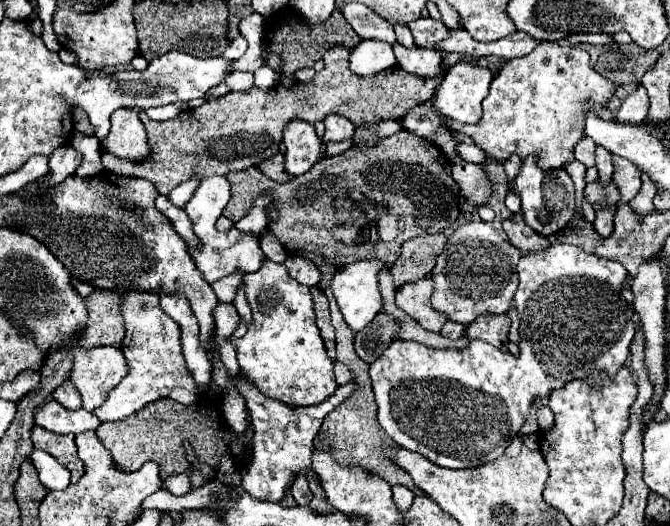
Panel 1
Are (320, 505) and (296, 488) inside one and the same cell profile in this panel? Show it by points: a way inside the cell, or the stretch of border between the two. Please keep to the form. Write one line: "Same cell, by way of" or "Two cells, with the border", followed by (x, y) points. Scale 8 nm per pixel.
Two cells, with the border (306, 474), (307, 480), (309, 481), (309, 488), (313, 493), (313, 497), (309, 506)

